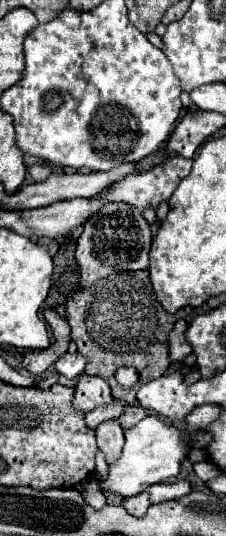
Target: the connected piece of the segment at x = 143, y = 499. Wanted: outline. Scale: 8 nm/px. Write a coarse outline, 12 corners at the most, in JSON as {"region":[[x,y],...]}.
{"region":[[149,492],[125,498],[123,508],[143,516],[149,508]]}

